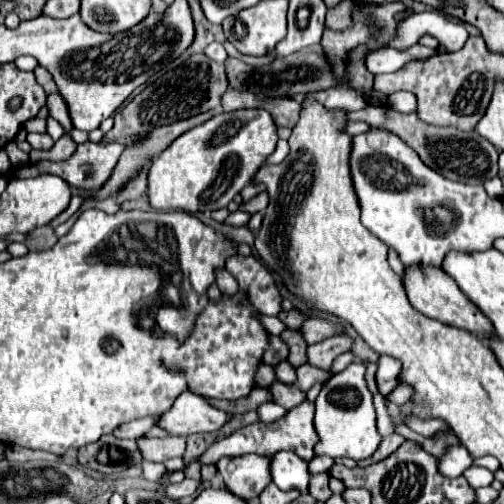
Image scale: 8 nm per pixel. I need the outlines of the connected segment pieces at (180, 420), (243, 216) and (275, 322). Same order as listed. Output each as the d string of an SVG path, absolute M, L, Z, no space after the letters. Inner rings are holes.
M184 391L178 395L172 409L160 417L158 425L170 435L188 437L194 433L218 431L224 423L228 423L228 419L228 413L212 407L204 397Z
M237 210L233 213L230 213L226 218L224 223L232 226L242 226L248 223L251 215L245 211Z
M262 315L262 325L270 331L270 335L276 335L276 337L280 337L280 333L286 329L286 325L278 317L266 317L266 315Z

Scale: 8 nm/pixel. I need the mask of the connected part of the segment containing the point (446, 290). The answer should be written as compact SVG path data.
M404 267L404 273L400 279L402 279L406 297L410 299L412 307L416 311L420 311L422 315L438 319L446 325L466 329L466 331L482 335L482 337L494 333L492 323L488 319L484 319L480 309L474 303L470 303L470 299L460 291L456 281L450 275L446 275L442 269L438 269L438 267Z

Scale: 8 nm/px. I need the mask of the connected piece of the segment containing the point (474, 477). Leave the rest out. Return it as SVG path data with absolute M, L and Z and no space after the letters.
M472 465L470 469L466 469L466 471L464 471L464 477L468 479L468 483L470 483L474 489L478 489L478 487L488 487L488 485L492 485L492 481L494 481L494 473L492 473L492 471L488 471L488 469L482 467L476 467L476 465Z

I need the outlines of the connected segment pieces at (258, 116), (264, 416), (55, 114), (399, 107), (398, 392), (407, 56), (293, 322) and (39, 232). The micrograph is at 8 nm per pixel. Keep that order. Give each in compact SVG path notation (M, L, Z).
M240 109L232 113L218 113L206 123L180 135L168 149L152 159L148 169L148 201L156 211L184 211L192 215L226 209L228 203L252 181L252 175L260 169L266 157L274 153L276 143L276 123L268 111Z
M266 403L266 405L260 405L258 415L260 415L260 421L272 423L276 419L282 419L286 415L286 409L280 405L274 405L274 403Z
M50 93L48 99L46 99L46 107L48 107L48 113L52 119L56 119L58 123L62 123L64 129L72 129L72 123L70 123L70 115L68 115L68 107L64 103L64 99L58 95L58 93Z
M398 91L388 97L388 105L392 105L400 113L412 113L416 111L416 97L408 91Z
M403 384L398 386L392 393L387 395L387 399L398 406L403 406L405 403L410 401L413 389L410 385Z
M414 45L406 51L396 51L396 49L376 49L370 51L366 55L366 67L370 73L378 75L378 73L392 73L398 71L400 67L404 67L408 61L412 59L428 59L432 57L436 51L422 47L422 45Z
M292 309L292 311L288 311L288 313L282 313L280 319L288 325L288 329L300 329L302 323L308 319L308 315L302 313L302 311L298 311L298 309Z
M38 227L34 231L30 231L26 235L26 245L30 251L42 251L42 249L50 249L54 243L58 241L56 233L54 233L54 227Z

